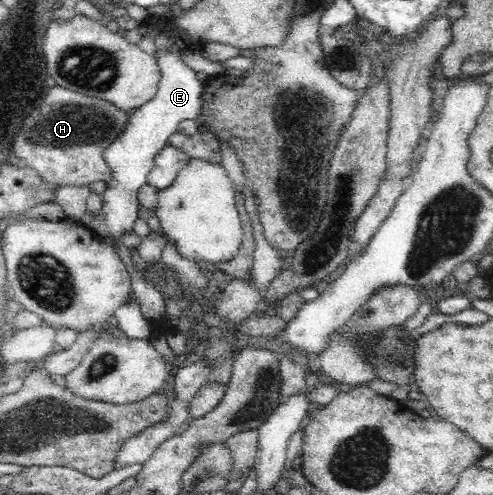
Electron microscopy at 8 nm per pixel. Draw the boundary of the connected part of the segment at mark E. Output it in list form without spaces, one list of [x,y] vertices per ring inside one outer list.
[[[172,33],[178,38],[176,46],[178,50],[162,52],[158,50],[157,65],[161,73],[159,88],[146,104],[138,107],[138,110],[129,118],[125,131],[110,144],[110,148],[104,152],[104,161],[111,171],[113,179],[107,184],[103,195],[102,210],[100,216],[90,217],[88,213],[80,220],[80,223],[89,228],[96,237],[112,245],[114,236],[122,236],[122,232],[133,230],[134,220],[138,218],[138,199],[136,198],[138,190],[147,184],[147,176],[153,167],[153,161],[156,154],[167,146],[168,140],[182,120],[197,120],[203,130],[211,132],[209,126],[209,110],[201,98],[203,90],[206,90],[205,84],[200,82],[193,72],[182,60],[180,52],[184,52],[186,46],[186,36]]]

